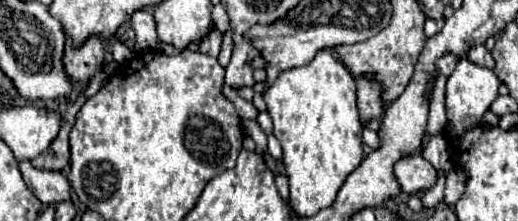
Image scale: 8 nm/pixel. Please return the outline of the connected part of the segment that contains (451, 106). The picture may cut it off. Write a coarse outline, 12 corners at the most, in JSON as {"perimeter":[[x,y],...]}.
{"perimeter":[[468,59],[446,83],[456,135],[476,127],[502,81]]}

